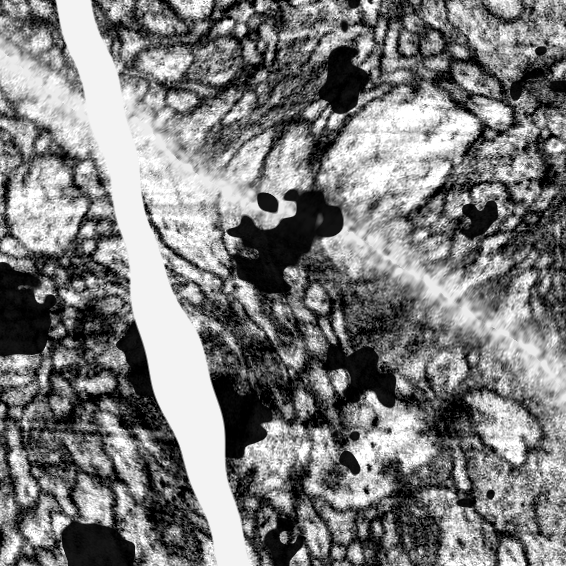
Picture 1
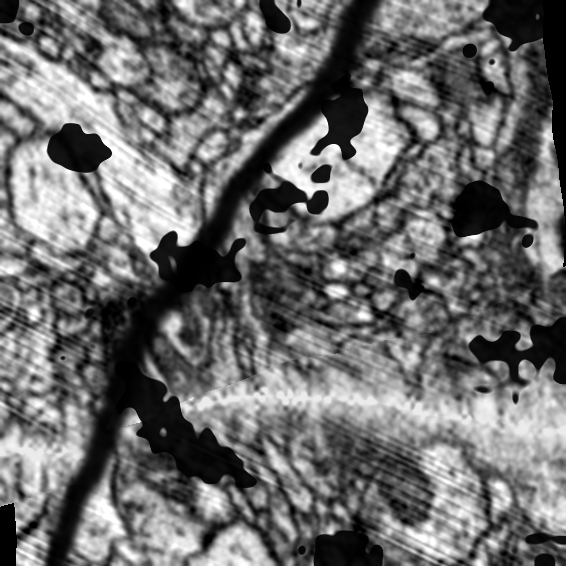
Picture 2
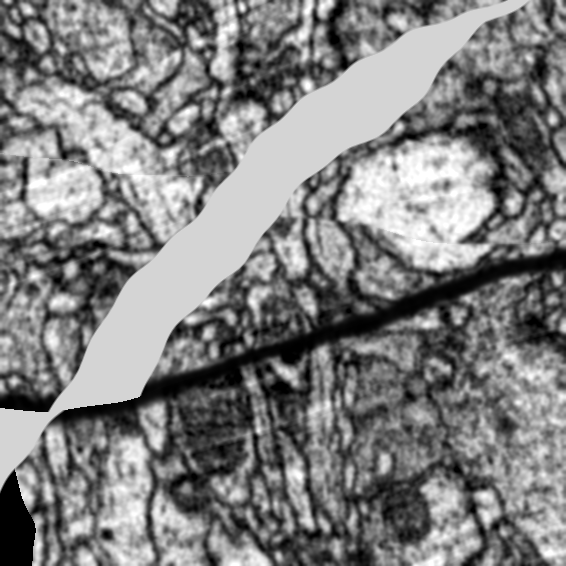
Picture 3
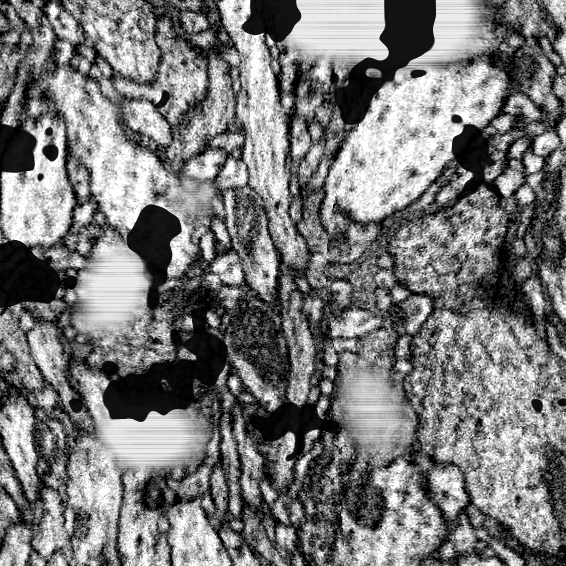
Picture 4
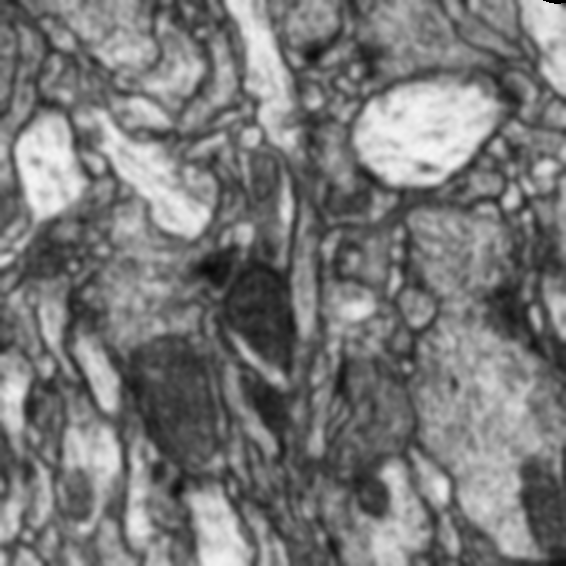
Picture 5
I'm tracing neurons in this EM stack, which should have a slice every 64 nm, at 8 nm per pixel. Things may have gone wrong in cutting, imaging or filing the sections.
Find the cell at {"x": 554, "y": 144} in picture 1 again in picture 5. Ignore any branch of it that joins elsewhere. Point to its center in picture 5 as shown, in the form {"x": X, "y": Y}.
{"x": 545, "y": 172}

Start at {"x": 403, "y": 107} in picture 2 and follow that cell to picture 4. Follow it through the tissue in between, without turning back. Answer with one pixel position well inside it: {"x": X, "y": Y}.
{"x": 499, "y": 126}

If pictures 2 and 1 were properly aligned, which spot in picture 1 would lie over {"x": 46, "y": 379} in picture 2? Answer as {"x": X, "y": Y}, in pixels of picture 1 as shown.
{"x": 27, "y": 374}

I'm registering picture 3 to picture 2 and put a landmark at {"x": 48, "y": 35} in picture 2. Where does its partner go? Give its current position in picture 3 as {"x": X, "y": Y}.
{"x": 50, "y": 51}

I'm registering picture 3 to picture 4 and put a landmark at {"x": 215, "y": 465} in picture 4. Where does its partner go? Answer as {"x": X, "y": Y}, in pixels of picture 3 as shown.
{"x": 253, "y": 466}

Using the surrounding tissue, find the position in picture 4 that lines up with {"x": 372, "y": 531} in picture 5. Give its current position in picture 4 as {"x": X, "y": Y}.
{"x": 362, "y": 536}

